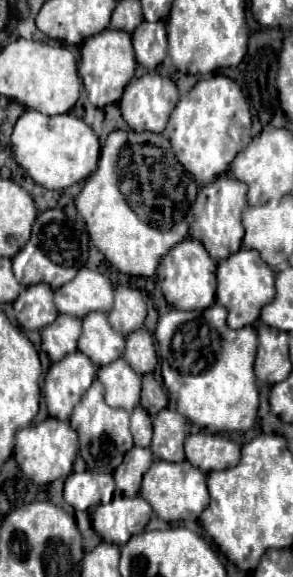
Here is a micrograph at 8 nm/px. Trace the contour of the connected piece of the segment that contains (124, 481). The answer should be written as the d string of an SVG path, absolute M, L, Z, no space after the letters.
M133 446L133 448L125 454L123 462L119 464L119 468L117 468L115 474L113 474L117 488L119 488L125 496L129 496L129 498L137 496L137 494L139 494L139 488L141 488L141 478L143 478L143 474L145 474L145 470L151 466L153 460L155 460L155 458L153 458L153 452L151 452L149 448Z

